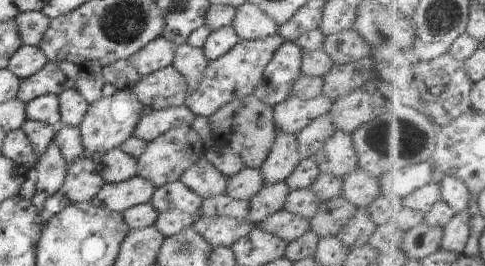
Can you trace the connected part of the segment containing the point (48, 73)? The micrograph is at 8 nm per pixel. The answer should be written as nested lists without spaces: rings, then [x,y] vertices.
[[[64,61],[49,63],[42,70],[21,82],[17,99],[27,104],[44,95],[59,95],[74,87],[78,76],[77,66]]]

